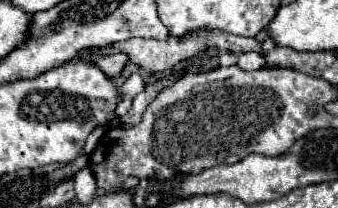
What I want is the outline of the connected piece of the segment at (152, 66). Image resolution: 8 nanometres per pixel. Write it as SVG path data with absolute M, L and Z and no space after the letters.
M214 31L214 35L192 35L190 39L174 39L170 37L168 41L156 41L156 39L128 39L122 43L114 43L110 47L98 49L102 53L110 53L110 51L122 51L128 55L130 63L140 65L144 69L150 71L168 71L174 69L178 63L184 63L188 59L192 59L196 53L206 51L206 49L222 49L222 51L232 51L232 53L248 53L248 51L262 51L262 43L258 43L256 39L250 37L238 37L238 35L222 35L220 31Z

